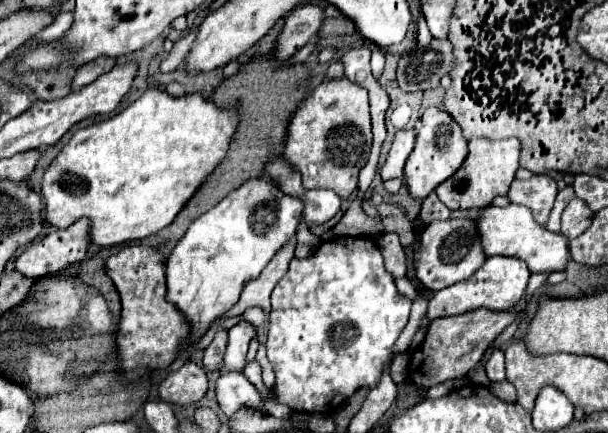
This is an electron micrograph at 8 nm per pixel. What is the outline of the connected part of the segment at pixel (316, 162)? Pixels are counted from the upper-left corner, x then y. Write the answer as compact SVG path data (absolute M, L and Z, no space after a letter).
M333 79L313 89L291 117L283 155L301 173L305 189L331 189L347 199L357 189L357 175L369 157L371 139L367 89L349 79Z

